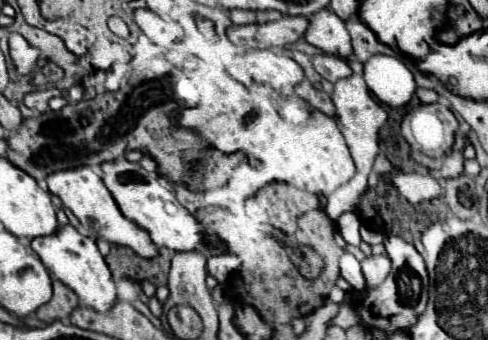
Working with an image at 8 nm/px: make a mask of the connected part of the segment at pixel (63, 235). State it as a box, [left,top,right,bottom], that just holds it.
[30,224,118,312]

